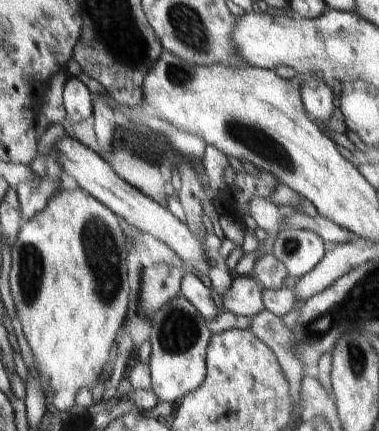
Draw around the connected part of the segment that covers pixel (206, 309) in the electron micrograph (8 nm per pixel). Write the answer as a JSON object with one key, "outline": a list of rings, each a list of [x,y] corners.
{"outline":[[[184,272],[181,277],[181,295],[198,311],[206,321],[215,319],[222,311],[216,307],[211,291],[203,281],[192,273]]]}

